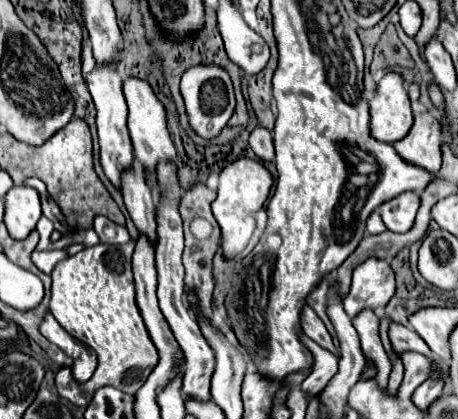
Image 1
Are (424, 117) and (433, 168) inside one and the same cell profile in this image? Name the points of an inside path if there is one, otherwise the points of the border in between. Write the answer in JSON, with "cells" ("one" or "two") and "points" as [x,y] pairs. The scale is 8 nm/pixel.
{"cells":"one","points":[[427,148]]}

